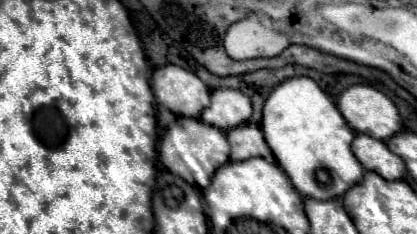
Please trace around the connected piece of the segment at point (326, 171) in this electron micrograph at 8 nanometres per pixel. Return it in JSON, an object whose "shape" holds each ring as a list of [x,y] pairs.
{"shape":[[[310,77],[286,79],[268,95],[260,129],[278,165],[304,197],[328,201],[344,195],[364,177],[364,169],[350,149],[356,137],[354,131],[348,127],[334,101]]]}

